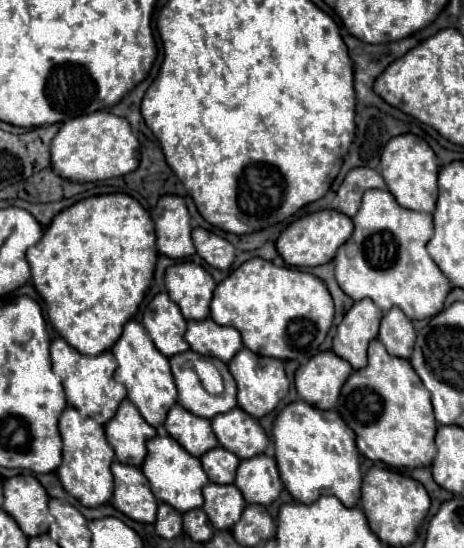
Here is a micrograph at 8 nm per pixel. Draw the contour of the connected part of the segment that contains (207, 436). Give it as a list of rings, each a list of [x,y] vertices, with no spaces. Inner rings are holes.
[[[173,405],[173,409],[169,411],[165,431],[193,457],[201,457],[203,453],[219,445],[211,429],[211,421],[189,413],[181,405]]]

